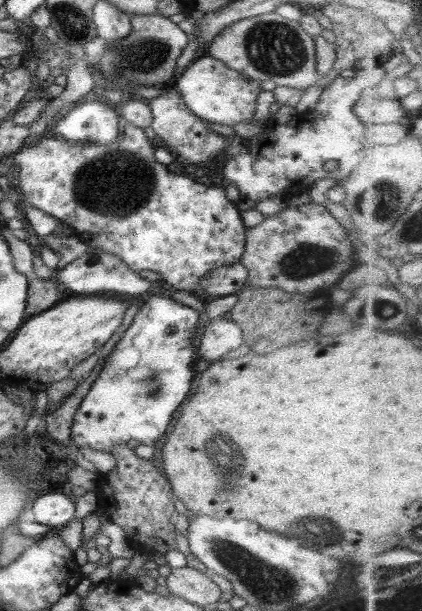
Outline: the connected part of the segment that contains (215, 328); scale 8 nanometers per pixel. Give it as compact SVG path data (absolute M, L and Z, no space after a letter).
M225 317L212 318L200 335L197 359L218 362L243 343L241 327Z

